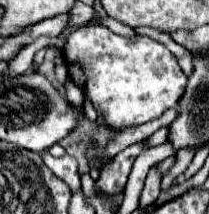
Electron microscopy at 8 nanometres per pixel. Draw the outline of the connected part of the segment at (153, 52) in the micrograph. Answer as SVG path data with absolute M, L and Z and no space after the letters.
M91 24L91 26L81 26L81 28L73 30L65 40L63 52L67 52L65 60L67 60L71 80L91 100L97 114L103 116L103 124L107 128L111 128L113 132L159 118L167 108L175 108L177 102L181 100L181 94L185 94L187 76L179 68L177 58L163 44L159 44L157 40L151 40L147 36L137 36L137 38L129 40L129 38L123 38L123 36L111 32L109 28L105 28L101 24Z

